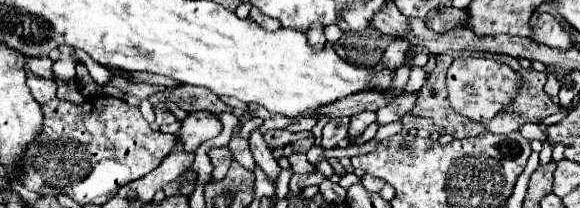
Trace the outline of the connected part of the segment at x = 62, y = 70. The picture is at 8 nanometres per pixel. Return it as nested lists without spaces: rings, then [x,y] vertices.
[[[61,55],[59,61],[53,63],[53,73],[57,79],[73,79],[75,77],[75,59],[69,55]]]

